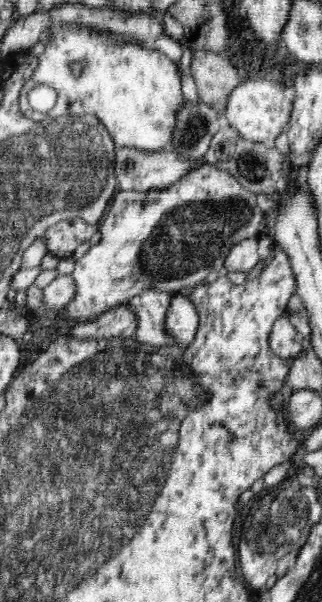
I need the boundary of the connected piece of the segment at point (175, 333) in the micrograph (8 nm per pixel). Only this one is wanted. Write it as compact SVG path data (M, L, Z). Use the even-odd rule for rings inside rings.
M172 295L170 304L164 332L167 337L172 336L180 347L190 345L196 337L196 329L200 323L198 309L187 296Z

